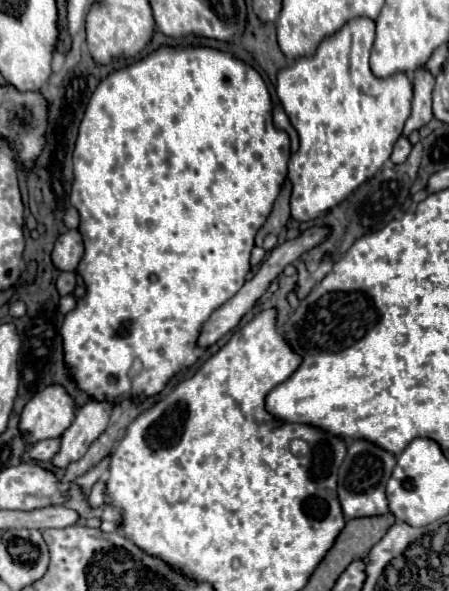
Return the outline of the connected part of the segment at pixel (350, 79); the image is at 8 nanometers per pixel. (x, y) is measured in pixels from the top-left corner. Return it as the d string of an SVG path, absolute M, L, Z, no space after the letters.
M355 17L339 31L325 37L311 57L295 61L291 67L281 69L277 75L277 95L301 141L299 151L289 159L289 179L293 183L291 217L297 221L309 221L325 215L363 181L373 177L389 159L391 149L403 131L405 119L411 115L413 83L409 75L395 73L385 79L373 75L369 67L373 41L375 21L369 17Z

